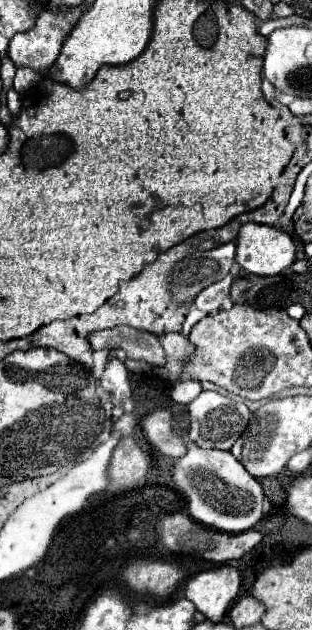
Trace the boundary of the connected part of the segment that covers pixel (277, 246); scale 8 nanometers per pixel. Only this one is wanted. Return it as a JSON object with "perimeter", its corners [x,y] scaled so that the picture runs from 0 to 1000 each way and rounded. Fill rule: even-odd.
{"perimeter":[[[785,354],[766,363],[753,414],[811,437],[894,437],[939,421],[946,386],[907,363]]]}

